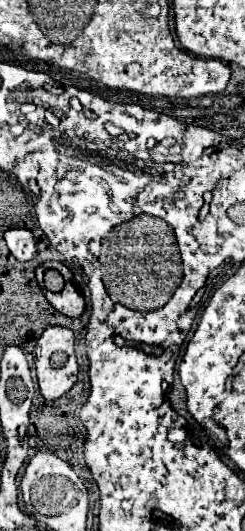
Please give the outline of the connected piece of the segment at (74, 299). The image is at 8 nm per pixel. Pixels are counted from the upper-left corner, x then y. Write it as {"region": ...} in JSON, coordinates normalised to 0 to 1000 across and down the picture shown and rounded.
{"region":[[[294,527],[269,531],[253,550],[180,550],[188,565],[212,573],[220,584],[237,584],[245,591],[278,595],[278,599],[327,599],[343,591],[351,580],[351,565],[343,557],[310,546],[310,539],[294,535]]]}

